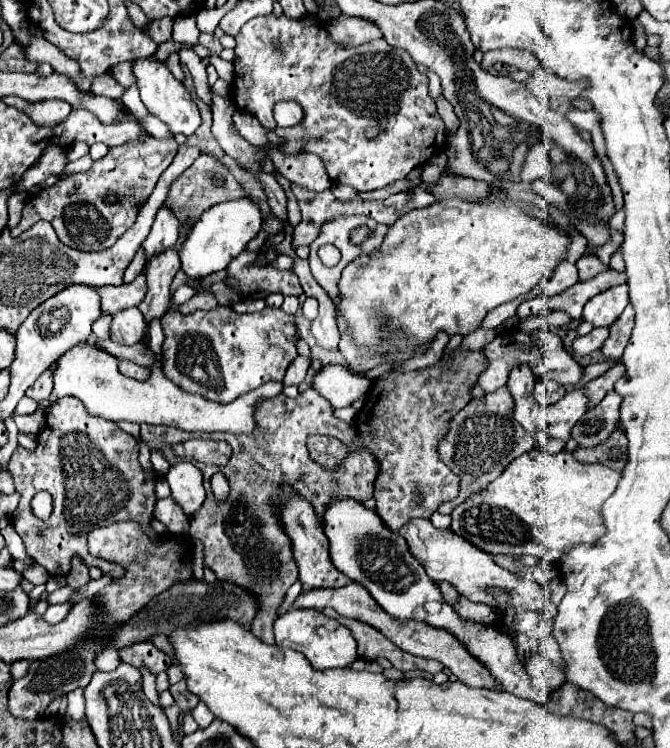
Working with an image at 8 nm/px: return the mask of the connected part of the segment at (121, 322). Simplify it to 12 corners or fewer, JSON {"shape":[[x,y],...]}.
{"shape":[[137,307],[113,315],[111,341],[137,345],[147,321]]}

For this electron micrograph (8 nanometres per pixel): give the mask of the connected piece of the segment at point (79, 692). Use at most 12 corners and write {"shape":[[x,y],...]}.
{"shape":[[83,689],[67,693],[67,717],[85,717]]}

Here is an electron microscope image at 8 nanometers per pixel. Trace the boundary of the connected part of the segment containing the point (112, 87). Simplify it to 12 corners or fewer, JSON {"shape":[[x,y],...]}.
{"shape":[[109,73],[93,77],[91,91],[121,99],[127,89]]}

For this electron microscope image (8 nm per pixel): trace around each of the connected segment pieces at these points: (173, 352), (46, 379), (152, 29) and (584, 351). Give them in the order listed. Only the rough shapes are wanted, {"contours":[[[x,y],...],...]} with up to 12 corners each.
{"contours":[[[167,311],[163,373],[227,403],[283,381],[295,317]],[[47,369],[29,389],[27,397],[49,399],[53,381]],[[171,17],[149,21],[143,33],[155,43],[171,39]],[[607,327],[593,329],[573,341],[575,355],[591,355],[609,335]]]}

